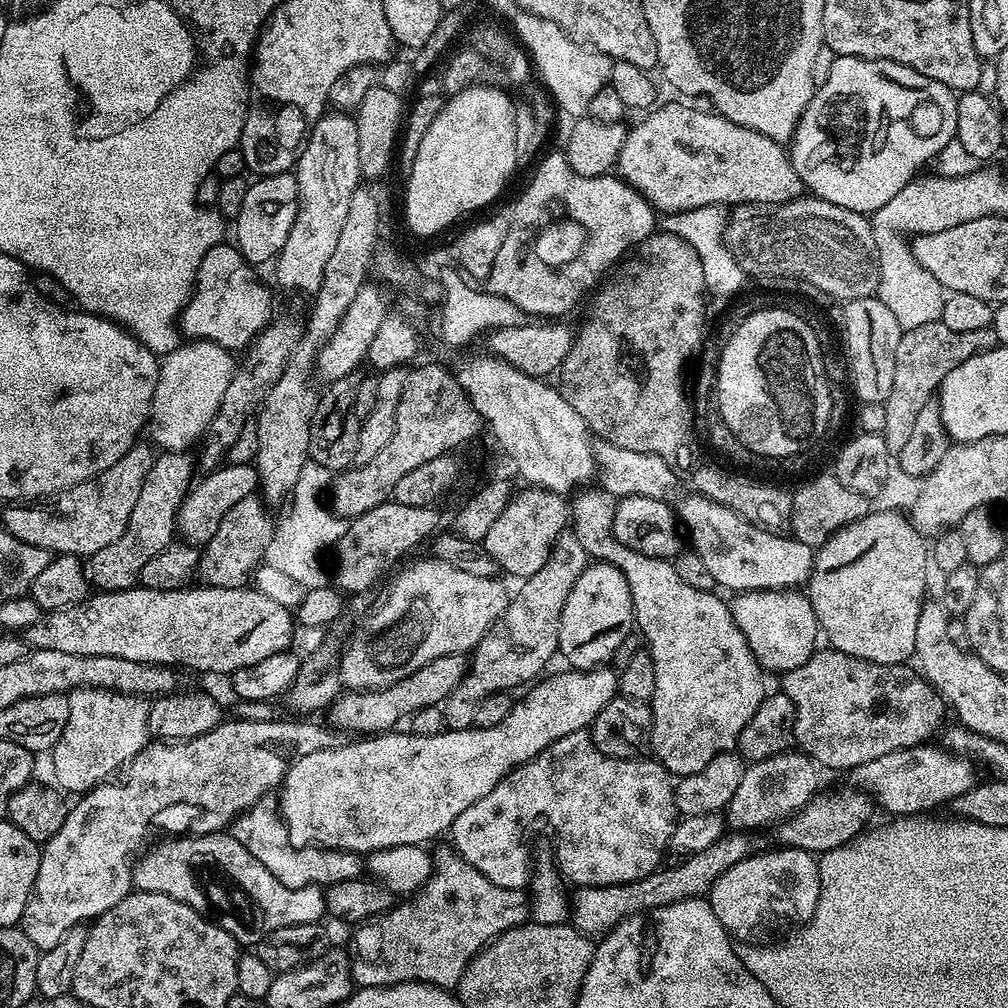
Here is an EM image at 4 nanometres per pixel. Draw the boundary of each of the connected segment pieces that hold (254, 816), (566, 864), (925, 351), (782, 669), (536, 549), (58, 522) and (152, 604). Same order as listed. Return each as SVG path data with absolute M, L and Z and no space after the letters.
M265 794L248 809L235 817L233 828L230 828L231 835L235 836L282 886L287 888L301 888L307 884L319 884L327 886L337 878L341 880L351 880L357 875L360 868L357 853L337 852L335 850L325 850L319 846L297 846L293 844L288 827L284 825L278 807L278 800L275 795Z
M573 730L566 738L558 738L532 760L505 774L474 806L466 806L450 829L451 847L474 870L486 874L490 882L507 888L527 889L532 876L532 839L536 832L556 835L556 864L572 886L605 888L629 884L650 875L661 867L664 851L669 851L678 813L674 784L670 774L655 758L607 756L592 741L587 731Z
M940 319L926 322L926 326L901 331L894 362L894 386L890 386L890 394L883 403L886 426L882 435L889 452L899 454L902 446L906 446L922 406L934 399L940 383L950 374L950 370L962 366L962 362L972 356L990 351L997 344L995 327L959 332L950 330L950 326Z
M803 591L741 592L735 599L730 604L732 617L761 669L768 671L769 668L775 674L783 674L802 666L817 651L816 611Z
M533 486L522 488L508 501L502 514L494 518L494 524L490 530L486 530L482 543L501 573L509 572L512 576L527 578L538 574L538 570L546 566L546 558L550 558L556 539L569 527L570 504L563 495L550 489Z
M143 442L133 444L114 466L102 470L78 486L70 486L65 492L57 492L51 498L39 502L12 502L4 512L2 526L14 538L30 546L45 548L49 554L68 553L79 558L89 558L103 547L110 546L126 530L130 512L141 493L142 484L150 473L154 459Z
M133 586L122 589L119 592L104 592L103 595L85 598L78 604L68 607L68 616L64 616L64 650L62 654L78 654L79 656L117 656L138 663L146 663L163 666L177 666L181 664L184 668L193 668L196 672L225 672L231 674L242 666L254 666L254 662L262 662L262 658L270 658L270 654L287 652L292 645L292 626L294 627L294 616L289 608L280 606L278 602L272 602L266 598L266 594L257 592L255 587L245 586L243 588L206 588L203 586L189 586L183 592L159 592Z

